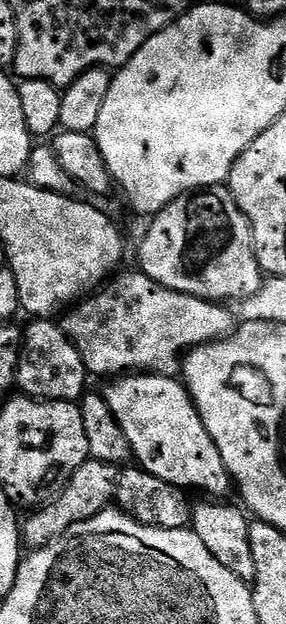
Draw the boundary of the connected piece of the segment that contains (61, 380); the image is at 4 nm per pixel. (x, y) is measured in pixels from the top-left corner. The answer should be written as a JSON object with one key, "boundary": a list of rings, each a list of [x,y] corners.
{"boundary":[[[32,320],[24,330],[24,349],[18,364],[16,385],[27,397],[45,402],[79,403],[86,393],[84,385],[90,381],[78,348],[66,336],[63,325],[52,320]]]}

